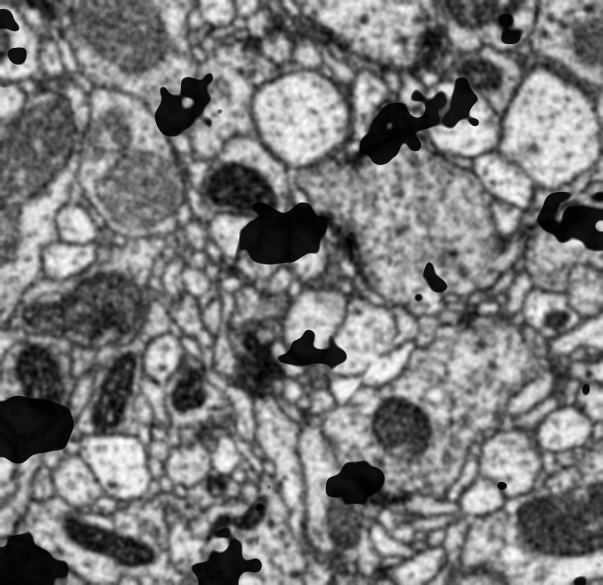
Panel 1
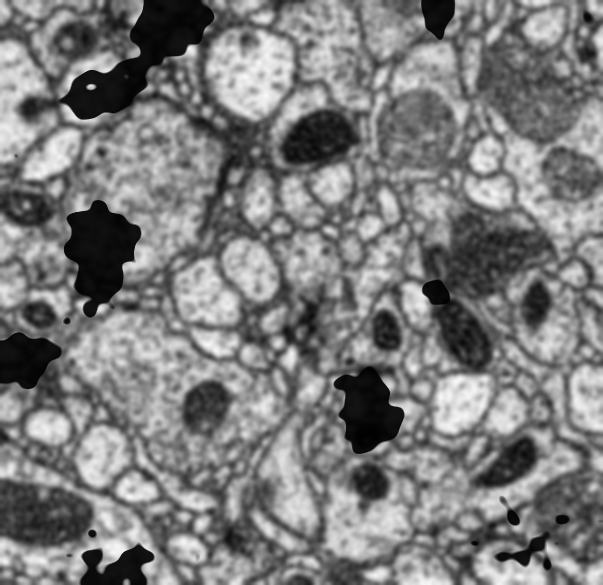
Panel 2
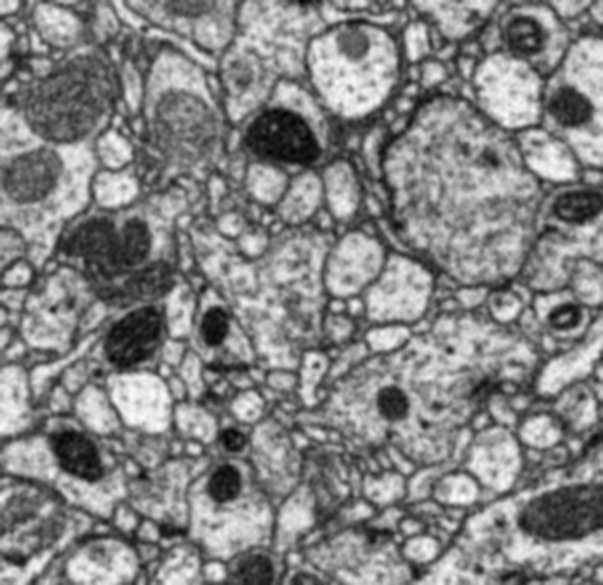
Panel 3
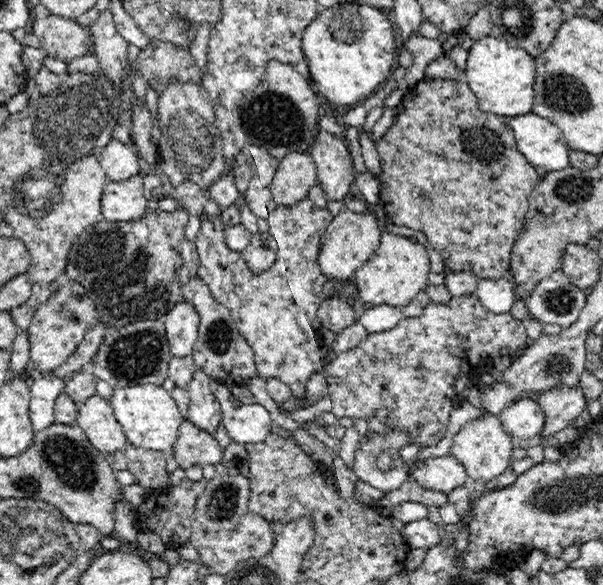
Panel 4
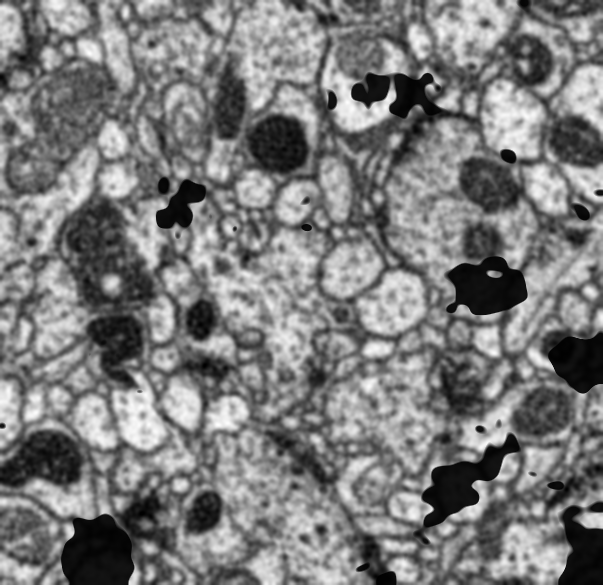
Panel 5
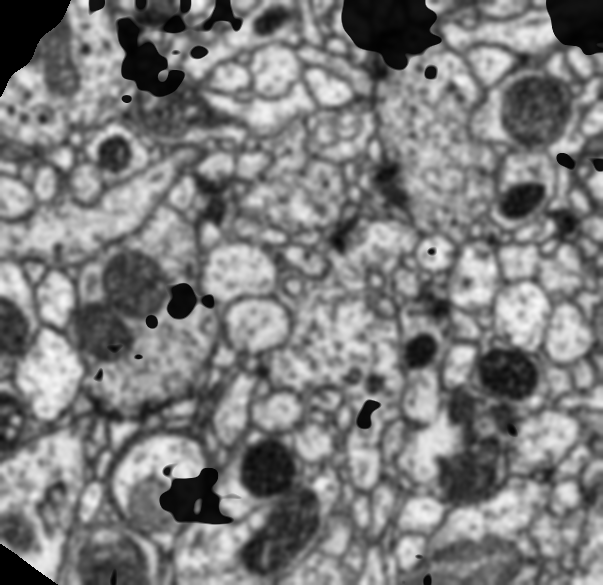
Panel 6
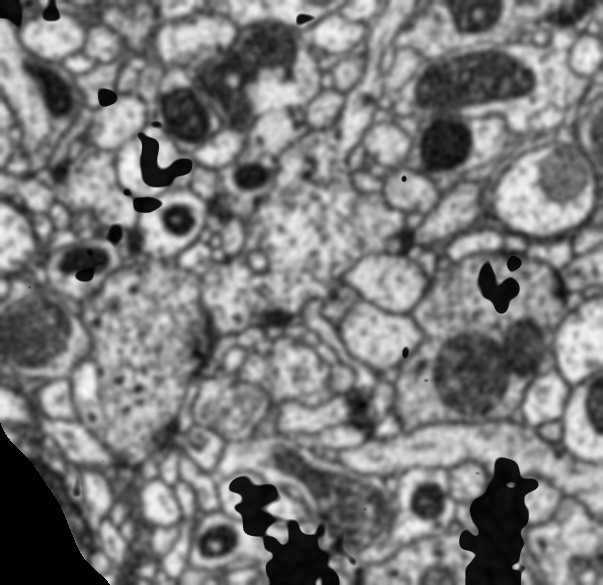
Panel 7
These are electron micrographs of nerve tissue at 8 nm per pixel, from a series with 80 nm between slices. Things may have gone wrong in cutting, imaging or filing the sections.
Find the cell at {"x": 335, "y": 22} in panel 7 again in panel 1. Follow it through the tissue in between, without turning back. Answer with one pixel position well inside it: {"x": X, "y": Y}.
{"x": 61, "y": 262}

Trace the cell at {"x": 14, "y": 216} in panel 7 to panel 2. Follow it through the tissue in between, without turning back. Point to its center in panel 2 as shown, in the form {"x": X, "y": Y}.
{"x": 509, "y": 567}

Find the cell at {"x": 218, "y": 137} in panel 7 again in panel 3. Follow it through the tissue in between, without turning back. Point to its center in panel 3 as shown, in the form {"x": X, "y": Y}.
{"x": 180, "y": 303}

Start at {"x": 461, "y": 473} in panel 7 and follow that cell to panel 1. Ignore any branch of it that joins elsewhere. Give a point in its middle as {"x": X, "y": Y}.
{"x": 587, "y": 291}

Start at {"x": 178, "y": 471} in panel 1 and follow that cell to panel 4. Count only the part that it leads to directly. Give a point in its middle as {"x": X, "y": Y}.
{"x": 195, "y": 446}

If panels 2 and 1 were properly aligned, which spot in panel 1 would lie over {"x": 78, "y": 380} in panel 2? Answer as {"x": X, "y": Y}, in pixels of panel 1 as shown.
{"x": 522, "y": 389}

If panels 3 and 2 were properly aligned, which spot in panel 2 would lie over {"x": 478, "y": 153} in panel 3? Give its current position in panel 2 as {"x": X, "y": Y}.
{"x": 124, "y": 153}

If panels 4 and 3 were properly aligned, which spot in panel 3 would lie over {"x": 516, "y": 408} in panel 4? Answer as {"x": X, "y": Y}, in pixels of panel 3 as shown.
{"x": 522, "y": 424}

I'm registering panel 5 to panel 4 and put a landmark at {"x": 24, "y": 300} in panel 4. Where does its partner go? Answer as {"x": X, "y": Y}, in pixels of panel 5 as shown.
{"x": 28, "y": 293}

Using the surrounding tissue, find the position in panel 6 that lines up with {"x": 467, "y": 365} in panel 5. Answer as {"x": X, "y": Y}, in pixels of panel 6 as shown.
{"x": 205, "y": 182}

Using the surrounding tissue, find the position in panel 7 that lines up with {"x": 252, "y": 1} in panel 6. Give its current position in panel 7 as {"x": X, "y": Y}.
{"x": 232, "y": 567}

